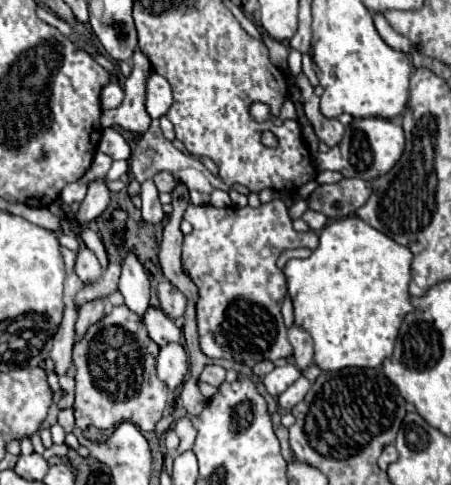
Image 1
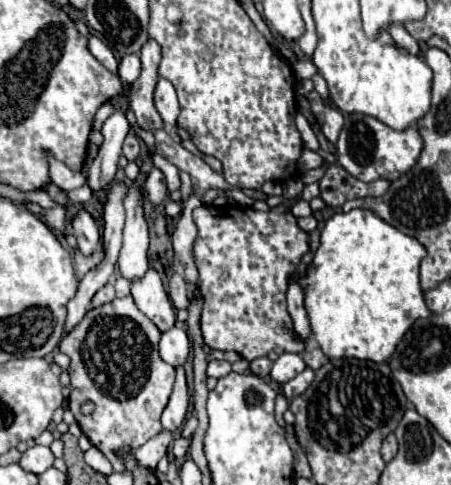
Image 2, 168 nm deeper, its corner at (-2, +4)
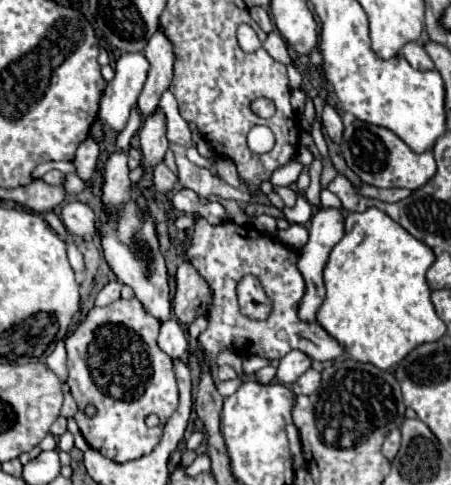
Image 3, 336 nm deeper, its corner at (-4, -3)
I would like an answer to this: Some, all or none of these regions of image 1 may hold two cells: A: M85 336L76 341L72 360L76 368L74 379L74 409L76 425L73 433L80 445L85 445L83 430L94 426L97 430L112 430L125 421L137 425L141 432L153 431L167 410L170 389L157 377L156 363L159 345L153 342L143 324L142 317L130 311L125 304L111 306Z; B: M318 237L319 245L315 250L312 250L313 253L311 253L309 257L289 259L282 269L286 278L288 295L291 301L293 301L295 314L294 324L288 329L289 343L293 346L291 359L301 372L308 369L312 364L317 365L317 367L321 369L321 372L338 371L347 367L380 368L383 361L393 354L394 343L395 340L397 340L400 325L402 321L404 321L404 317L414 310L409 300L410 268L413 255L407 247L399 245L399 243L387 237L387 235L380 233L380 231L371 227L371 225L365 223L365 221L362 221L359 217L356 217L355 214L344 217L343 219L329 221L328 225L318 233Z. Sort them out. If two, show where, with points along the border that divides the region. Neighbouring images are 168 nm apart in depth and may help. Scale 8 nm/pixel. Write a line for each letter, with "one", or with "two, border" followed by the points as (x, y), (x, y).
A: one
B: two, border (294, 324), (302, 328), (312, 340), (313, 363)

